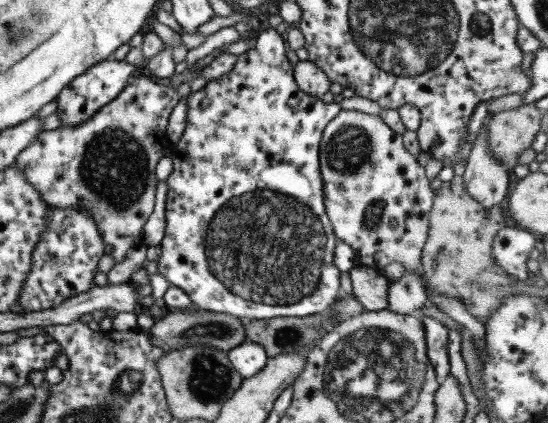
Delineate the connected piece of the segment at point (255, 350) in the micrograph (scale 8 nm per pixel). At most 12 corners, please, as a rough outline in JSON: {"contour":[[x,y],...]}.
{"contour":[[245,341],[227,351],[240,378],[263,370],[267,354]]}

